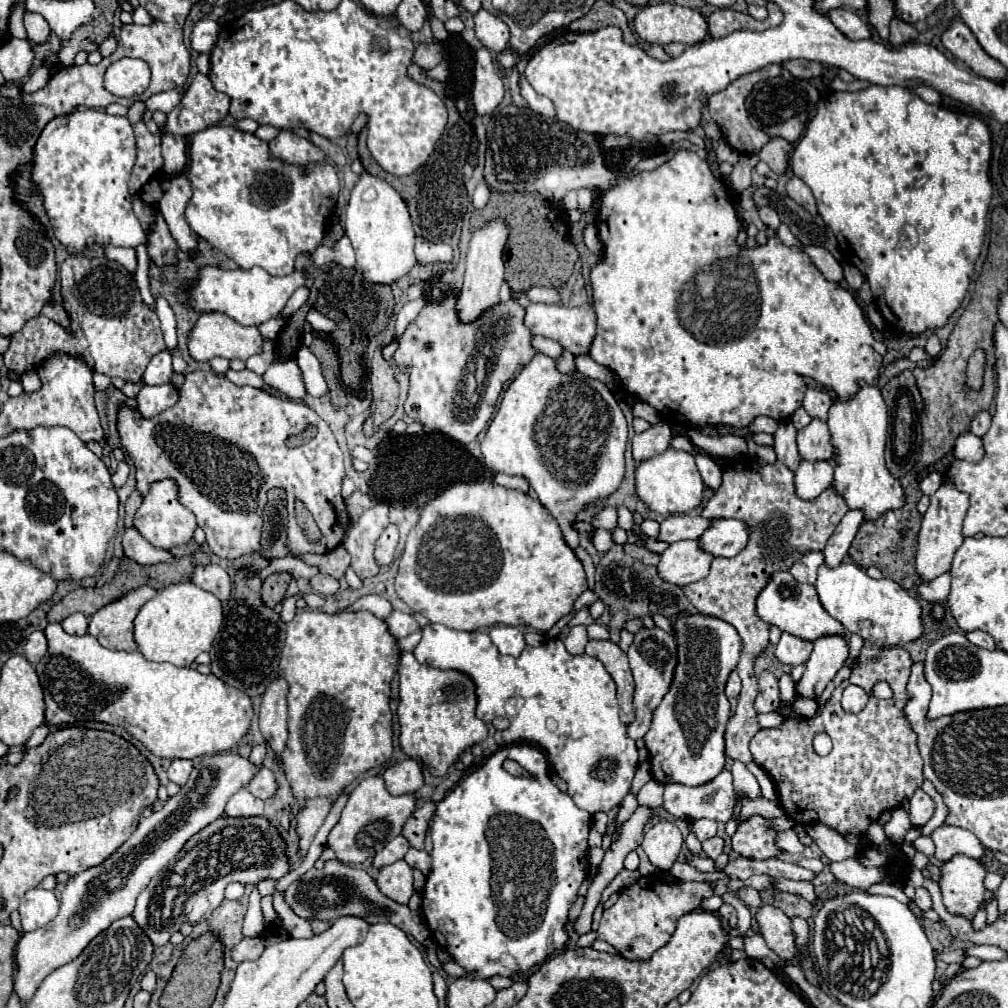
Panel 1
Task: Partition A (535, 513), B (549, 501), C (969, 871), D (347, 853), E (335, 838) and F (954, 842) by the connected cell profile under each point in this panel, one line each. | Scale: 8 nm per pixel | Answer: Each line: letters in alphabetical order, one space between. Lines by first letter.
A
B
C
D E
F

